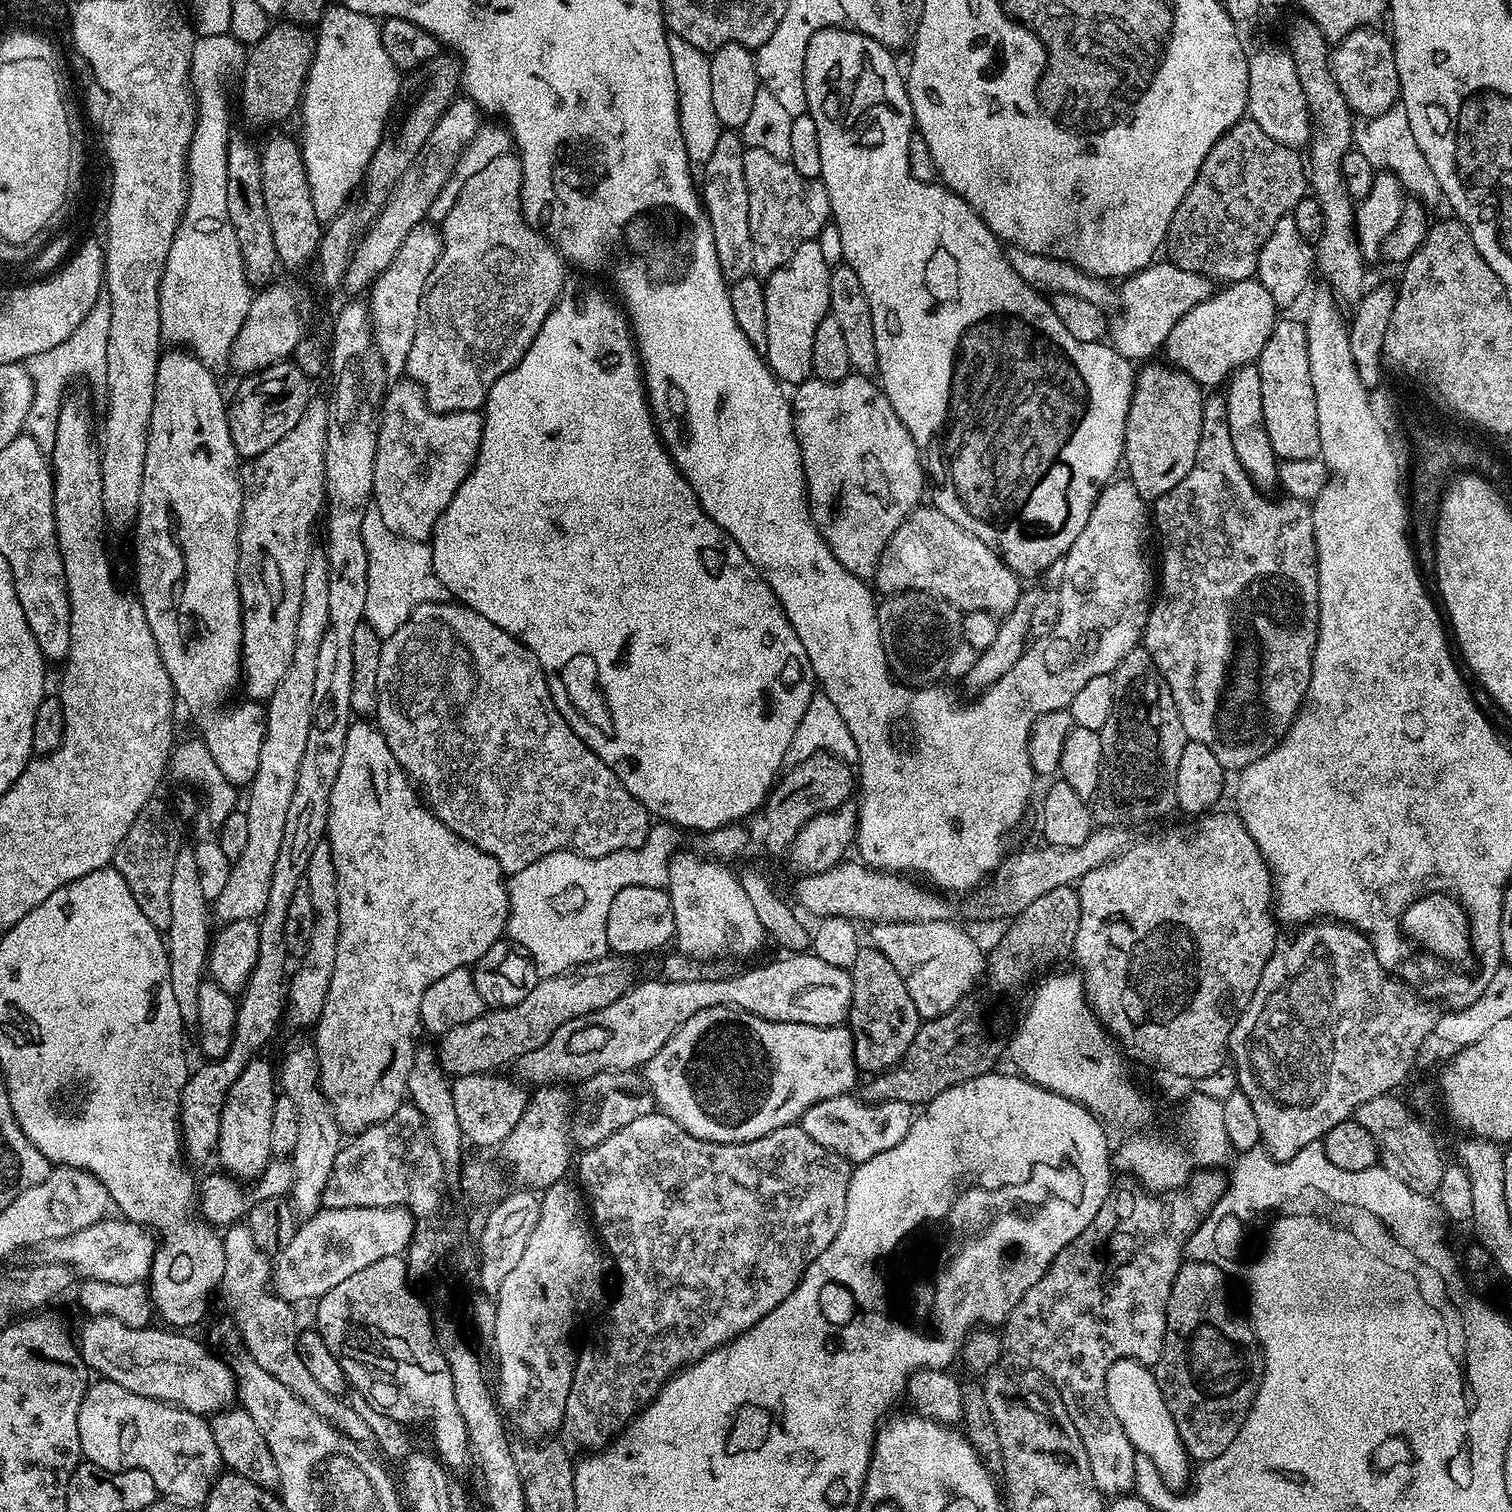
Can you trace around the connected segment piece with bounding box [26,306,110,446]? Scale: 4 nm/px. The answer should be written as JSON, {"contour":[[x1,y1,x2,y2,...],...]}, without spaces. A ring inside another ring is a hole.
{"contour":[[97,306,89,312,88,316,72,332,69,340,64,340,58,346,46,350,31,357,26,367,32,385,34,386,34,398,28,411,26,421,27,435,33,436,42,446,51,446,56,438,56,423,60,417,62,405,65,403,64,391,71,380,79,376,85,376,88,380,104,380,106,374,106,342,110,334,110,314,108,308]]}

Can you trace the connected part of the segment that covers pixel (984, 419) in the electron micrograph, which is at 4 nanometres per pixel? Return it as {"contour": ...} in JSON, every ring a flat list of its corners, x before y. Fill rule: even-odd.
{"contour":[[848,26,824,28,814,33,808,43,804,63,807,115,812,116,814,126,818,126,818,142,822,149,820,179,824,181,830,198,831,219,842,238,844,260,858,274,866,302,870,302,874,347,878,350,878,383,890,406,894,406,894,414,898,414,902,426,906,426,914,438,930,481,931,503,942,510,946,518,958,522,962,530,974,534,974,538,993,548,1011,572,1021,578,1036,576,1046,571,1056,559,1057,563,1070,550,1070,546,1074,546,1078,534,1086,530,1086,522,1090,522,1100,489,1117,475,1116,467,1121,467,1126,418,1128,407,1132,404,1134,364,1118,354,1111,343,1078,342,1078,338,1074,338,1074,334,1062,326,1051,303,1036,289,1022,282,1018,274,1014,274,1005,245,961,196,948,191,939,182,923,184,911,176,908,172,908,147,914,135,912,107,905,73,892,56,895,55,874,38,863,36]]}

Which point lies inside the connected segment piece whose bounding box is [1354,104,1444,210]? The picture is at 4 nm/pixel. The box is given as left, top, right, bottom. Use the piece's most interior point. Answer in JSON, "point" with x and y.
{"point":[1386,140]}

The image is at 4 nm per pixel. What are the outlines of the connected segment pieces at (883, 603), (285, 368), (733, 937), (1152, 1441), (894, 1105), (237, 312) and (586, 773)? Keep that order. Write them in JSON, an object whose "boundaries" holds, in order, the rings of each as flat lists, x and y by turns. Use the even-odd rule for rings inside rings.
{"boundaries":[[[897,592,879,601,876,609,878,626,882,646,886,654,888,668,899,683,908,685,909,688,927,688,945,679,950,662,950,654,954,646,961,643,960,635,960,609,954,607,949,600,940,600,925,592]],[[281,362,245,375,241,380,244,381,237,386,236,397,233,400,231,397,227,405,228,425,237,457,251,458,270,450,274,442,282,442,282,438,294,430,310,399,310,377,302,374,295,362]],[[676,854,668,865,666,891,673,904,675,939,684,940,685,953,697,952,704,960,711,956,748,956,766,944,758,910,750,903,750,898,746,898,740,876,733,875,727,863,707,859]],[[1133,1359,1114,1362,1114,1366,1110,1366,1106,1374,1106,1398,1137,1453,1154,1462,1158,1474,1169,1488,1183,1489,1190,1480,1190,1452,1184,1447,1184,1439,1178,1434,1178,1426,1162,1398,1153,1369]],[[852,1094,835,1096,810,1106,810,1110,806,1110,802,1117,806,1134,810,1134,818,1146,826,1146,826,1150,848,1162,869,1160,874,1158,874,1154,882,1154,882,1150,890,1150,890,1146,898,1146,912,1125,913,1105,897,1100,871,1105,854,1097]],[[231,34,223,36,201,35,192,46,192,70,190,73,190,87,194,93,196,102,196,120,195,128,192,134,192,145,188,149,188,207,184,210,184,217,180,219,178,230,174,234,174,242,170,246,170,254,168,260,164,264,164,273,160,279,160,334,165,341,173,340,173,345,187,346,201,360,209,365,216,364,227,365,232,354,232,343,238,334,238,330,242,330,242,322,246,318,252,301,254,299,253,285,249,284,246,274,244,273,244,263,242,262,242,254,240,253,240,243,234,234,234,226,230,226,230,218,226,210,226,146,228,145,228,134,230,125,228,125,228,96,224,93,224,75,227,74,228,68,237,67,238,61,242,56,242,45,239,40,234,39]],[[437,602,434,604,420,604,410,614,410,618,401,628,394,630,382,646,382,662,378,662,378,706,374,713,375,723,380,733,386,738,390,750,396,759,413,777,424,776,433,780,432,800,440,807,439,819,451,832,457,832,466,842,470,842,478,850,490,854,504,869,505,873,521,872,526,870,538,858,551,852,577,852,580,856,605,856,611,852,621,852,627,848,640,848,648,838,650,831,650,813,622,786,622,782,578,738,578,734,566,722,566,718,558,710,548,685,548,675,542,670,538,658,520,640,515,640,506,630,494,626,490,618,475,612,463,602]]]}

